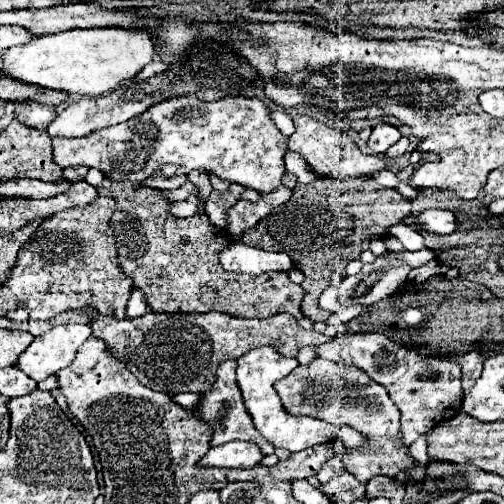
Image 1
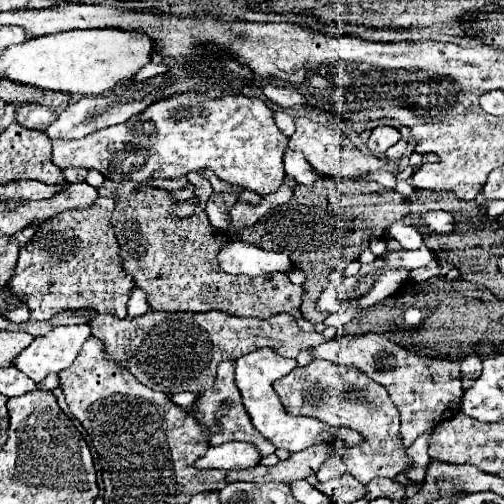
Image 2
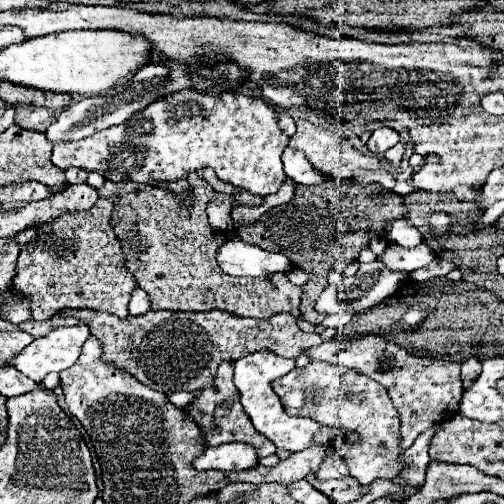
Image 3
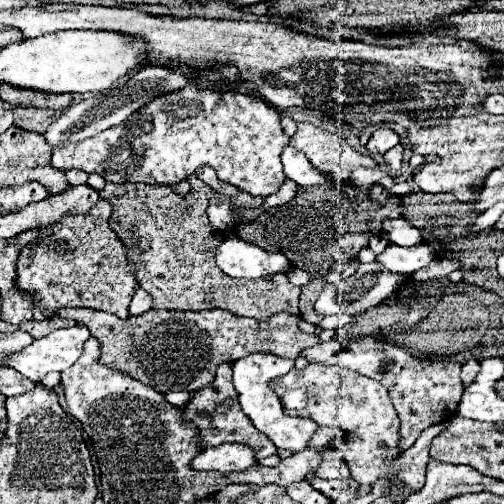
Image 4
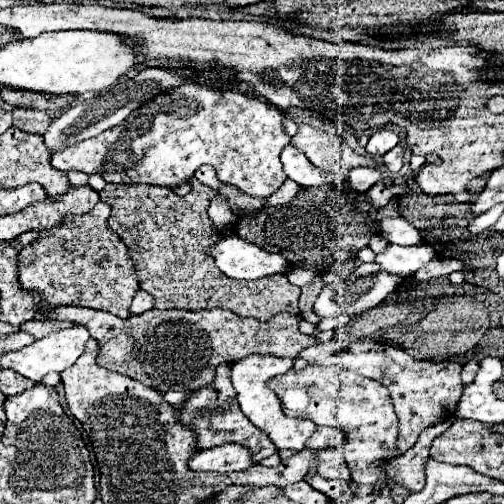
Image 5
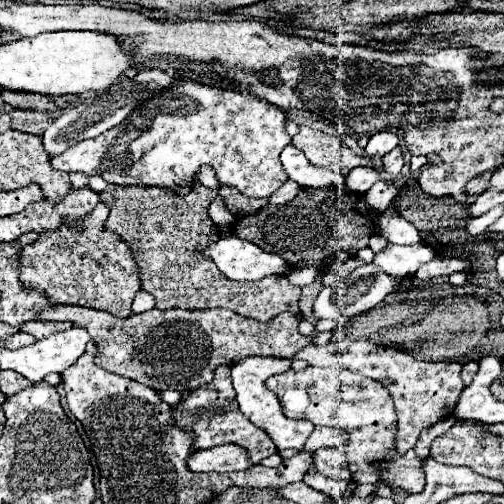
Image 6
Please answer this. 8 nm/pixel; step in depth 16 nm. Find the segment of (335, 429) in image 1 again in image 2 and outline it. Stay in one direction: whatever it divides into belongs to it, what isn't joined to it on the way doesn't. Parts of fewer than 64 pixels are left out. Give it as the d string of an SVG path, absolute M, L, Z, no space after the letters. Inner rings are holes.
M258 348L248 352L246 356L236 360L236 384L242 392L242 402L244 408L250 412L250 418L254 420L254 426L260 430L260 434L270 440L276 448L286 448L290 452L300 452L312 444L318 444L322 440L322 436L328 432L330 436L338 436L342 438L342 442L346 446L358 446L364 442L364 438L354 432L352 428L336 428L330 424L324 424L320 420L314 418L306 418L306 416L290 416L284 406L280 404L280 398L276 394L276 390L272 388L272 384L280 378L284 378L288 372L292 372L298 366L296 360L292 358L284 358L280 356L274 348Z

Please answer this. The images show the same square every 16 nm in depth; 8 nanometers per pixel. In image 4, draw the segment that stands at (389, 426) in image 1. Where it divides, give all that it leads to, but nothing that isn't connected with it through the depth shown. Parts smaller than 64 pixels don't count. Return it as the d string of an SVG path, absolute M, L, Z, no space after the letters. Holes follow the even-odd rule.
M312 362L302 370L294 368L288 374L272 380L272 390L278 394L288 416L312 418L322 426L342 428L356 436L356 440L342 452L350 468L350 476L356 482L372 484L378 478L390 478L398 472L396 460L402 456L398 446L398 414L392 406L388 390L376 380L342 366Z

